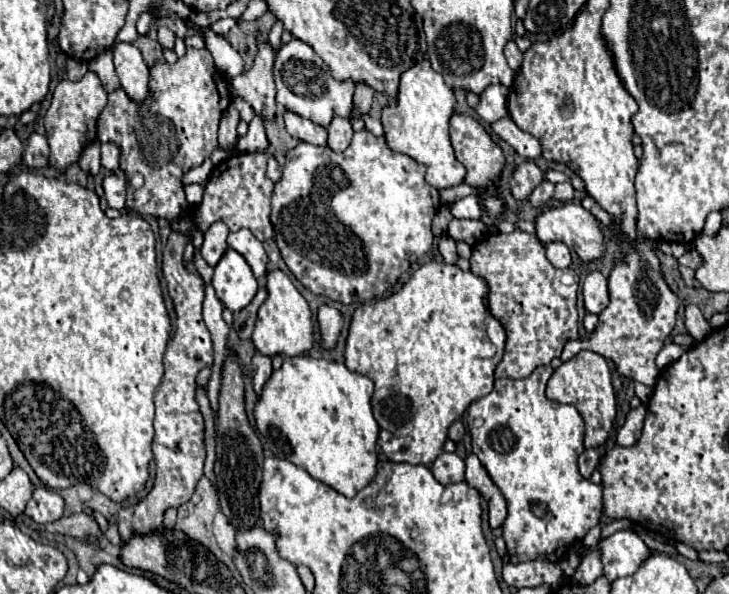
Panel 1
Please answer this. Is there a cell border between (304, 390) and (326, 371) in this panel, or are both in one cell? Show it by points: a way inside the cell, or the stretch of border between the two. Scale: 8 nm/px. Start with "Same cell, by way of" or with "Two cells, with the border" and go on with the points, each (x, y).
Same cell, by way of (315, 381)

